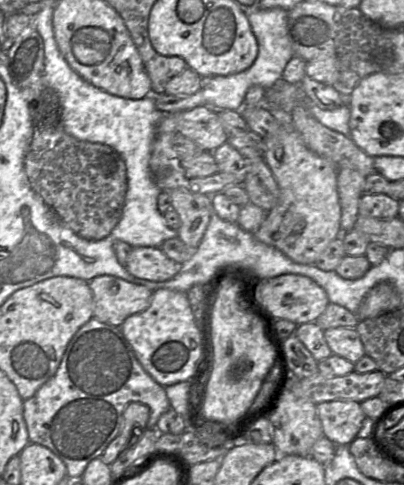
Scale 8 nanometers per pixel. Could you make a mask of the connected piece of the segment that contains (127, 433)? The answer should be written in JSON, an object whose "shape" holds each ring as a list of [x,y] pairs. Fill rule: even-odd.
{"shape":[[[140,402],[129,403],[123,412],[120,433],[98,458],[108,465],[112,464],[118,455],[133,442],[137,434],[146,428],[149,416],[150,410],[147,405]]]}

